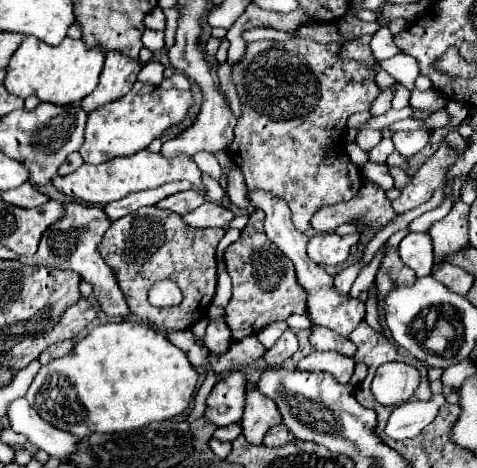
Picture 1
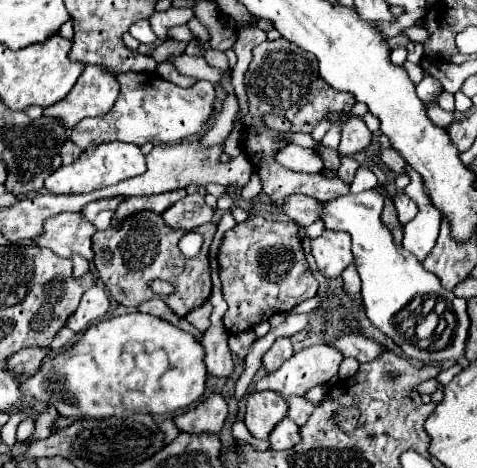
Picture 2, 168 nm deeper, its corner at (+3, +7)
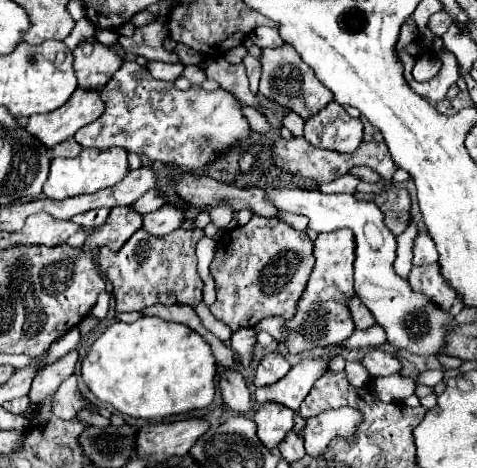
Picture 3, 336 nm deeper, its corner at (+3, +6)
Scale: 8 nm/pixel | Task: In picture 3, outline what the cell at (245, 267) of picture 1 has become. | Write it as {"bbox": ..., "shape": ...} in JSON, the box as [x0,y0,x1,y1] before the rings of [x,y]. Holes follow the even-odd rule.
{"bbox":[211,215,313,331],"shape":[[[253,215],[245,227],[231,229],[217,243],[217,253],[211,261],[217,301],[211,313],[229,325],[231,331],[255,327],[271,315],[289,319],[297,311],[297,301],[305,291],[313,265],[313,243],[305,231],[297,231],[281,219]]]}

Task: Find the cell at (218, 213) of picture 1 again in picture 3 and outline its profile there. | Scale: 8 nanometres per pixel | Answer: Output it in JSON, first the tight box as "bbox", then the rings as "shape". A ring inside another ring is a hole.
{"bbox":[143,203,185,237],"shape":[[[167,203],[167,205],[159,207],[157,211],[145,215],[143,229],[161,237],[161,235],[167,235],[167,233],[179,229],[183,223],[185,223],[185,209],[179,205]]]}

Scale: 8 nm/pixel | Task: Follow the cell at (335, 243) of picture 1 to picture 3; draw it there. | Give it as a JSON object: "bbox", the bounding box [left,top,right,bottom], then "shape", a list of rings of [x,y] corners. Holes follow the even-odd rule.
{"bbox":[285,229,355,353],"shape":[[[341,229],[333,233],[321,233],[315,239],[315,269],[309,277],[309,285],[297,305],[297,313],[287,321],[291,333],[285,339],[285,345],[291,353],[301,353],[313,347],[327,347],[333,343],[345,341],[353,333],[353,319],[347,309],[353,291],[353,259],[355,259],[355,241],[351,229]]]}

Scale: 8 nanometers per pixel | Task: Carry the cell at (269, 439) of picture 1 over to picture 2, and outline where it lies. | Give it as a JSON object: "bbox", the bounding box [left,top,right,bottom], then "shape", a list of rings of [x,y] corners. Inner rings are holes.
{"bbox":[269,418,301,450],"shape":[[[291,418],[281,420],[281,424],[277,424],[277,428],[271,432],[269,442],[271,442],[273,450],[289,450],[289,448],[293,448],[295,444],[301,442],[299,426]]]}

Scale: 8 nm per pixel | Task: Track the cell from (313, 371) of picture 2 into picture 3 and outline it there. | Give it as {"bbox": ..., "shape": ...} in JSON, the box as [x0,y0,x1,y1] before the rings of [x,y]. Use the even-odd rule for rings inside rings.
{"bbox":[255,355,331,411],"shape":[[[317,355],[317,357],[307,357],[307,359],[299,361],[277,383],[257,387],[255,389],[257,403],[275,401],[275,403],[281,403],[281,405],[297,411],[299,405],[303,403],[305,395],[311,391],[313,381],[317,381],[317,377],[321,377],[321,373],[327,371],[329,361],[331,361],[329,355]]]}

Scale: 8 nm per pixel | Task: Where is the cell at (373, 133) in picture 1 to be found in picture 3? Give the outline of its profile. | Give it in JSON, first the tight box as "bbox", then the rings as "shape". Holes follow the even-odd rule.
{"bbox":[305,101,363,153],"shape":[[[331,101],[325,109],[321,109],[317,115],[313,115],[309,121],[305,121],[305,139],[311,141],[311,145],[317,145],[319,149],[353,153],[363,143],[363,123],[361,123],[361,119],[349,117],[341,105]]]}

